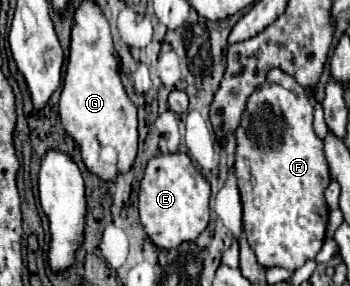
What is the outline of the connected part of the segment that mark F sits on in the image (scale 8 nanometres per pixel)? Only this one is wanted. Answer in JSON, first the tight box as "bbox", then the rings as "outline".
{"bbox":[236,68,330,270],"outline":[[[272,68],[266,82],[254,90],[246,102],[246,110],[236,128],[236,178],[244,206],[244,234],[256,254],[260,266],[282,266],[286,270],[300,268],[306,260],[314,260],[324,244],[328,208],[324,190],[330,184],[328,164],[324,160],[322,140],[312,126],[312,104],[306,90],[280,68]]]}

